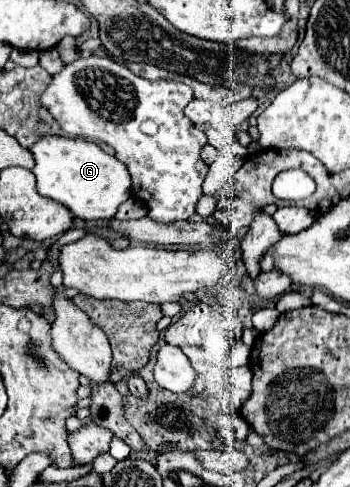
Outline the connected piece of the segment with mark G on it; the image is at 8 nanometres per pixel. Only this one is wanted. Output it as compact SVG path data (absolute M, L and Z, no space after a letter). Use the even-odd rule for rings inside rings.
M39 136L31 146L35 158L33 174L37 178L37 192L43 198L67 206L73 216L81 220L111 220L117 208L131 196L131 176L123 162L107 154L95 142L69 136Z

